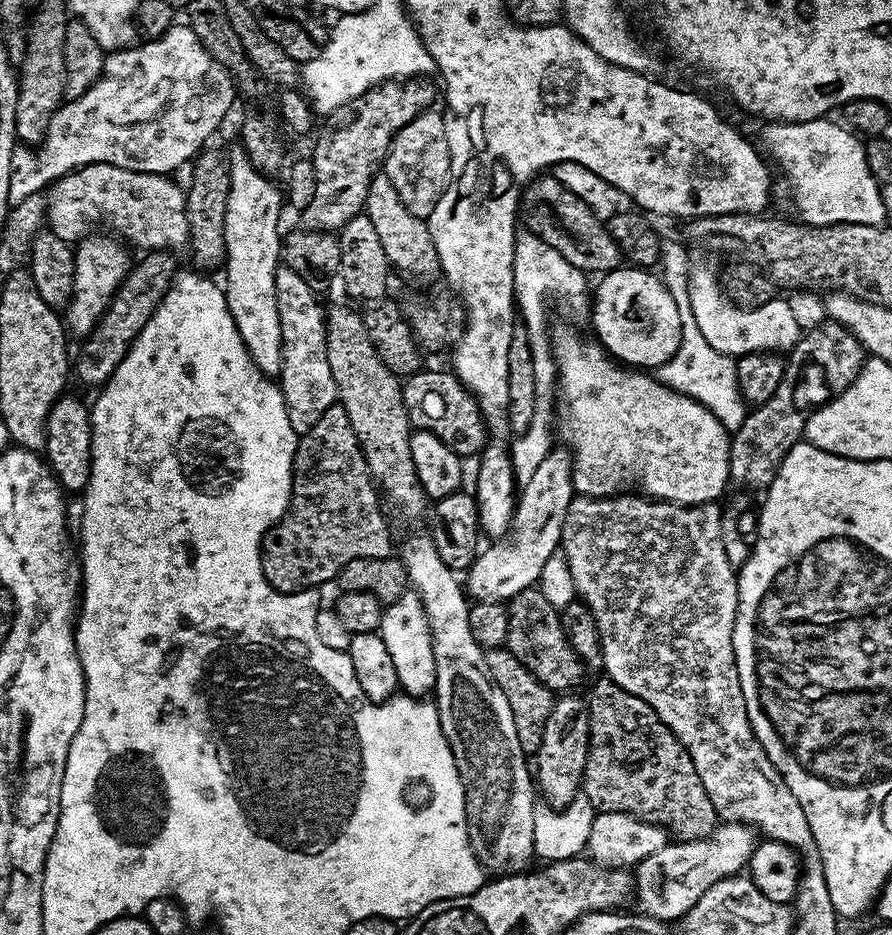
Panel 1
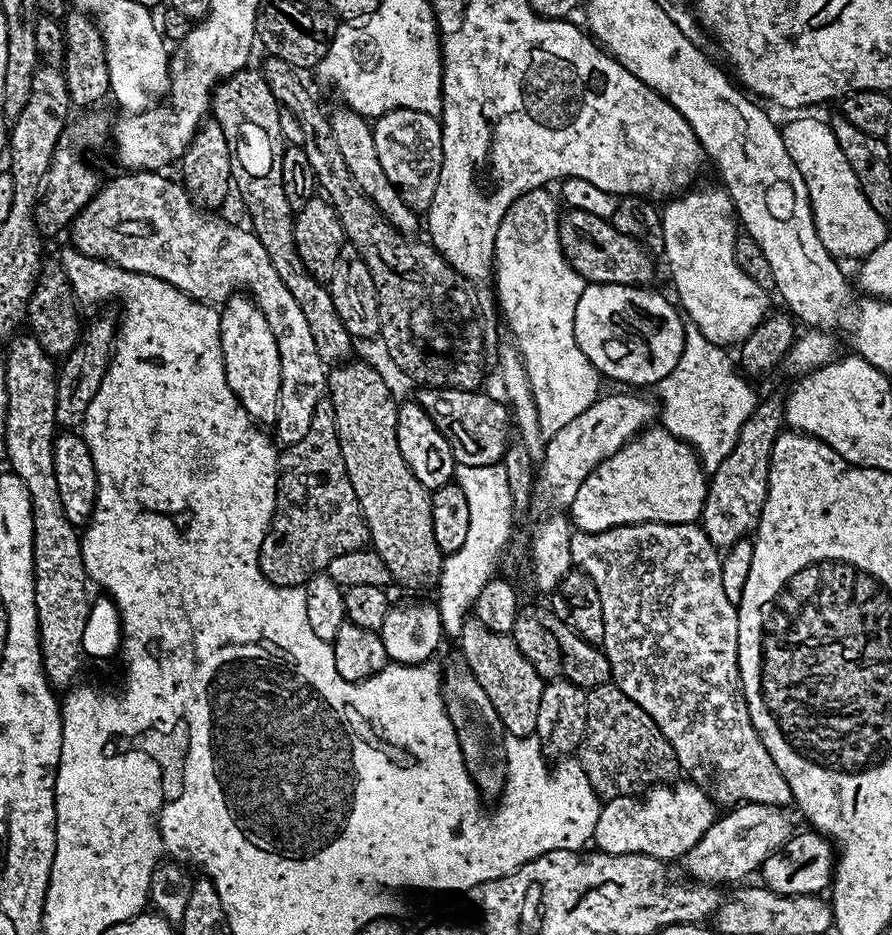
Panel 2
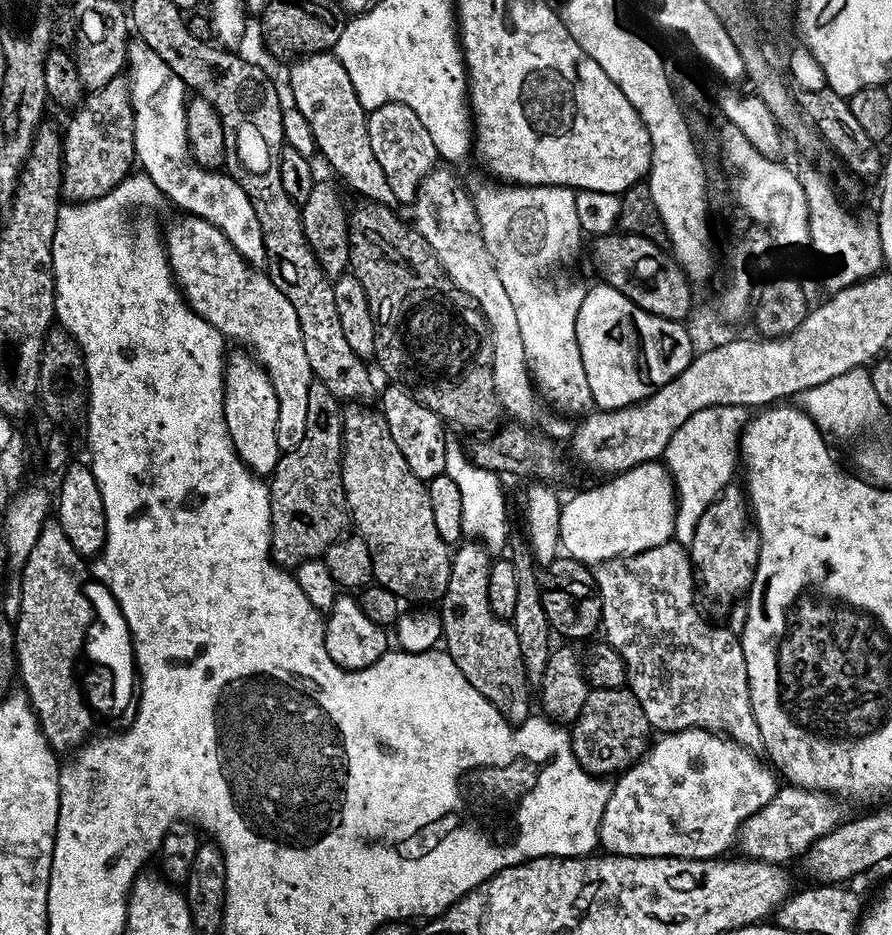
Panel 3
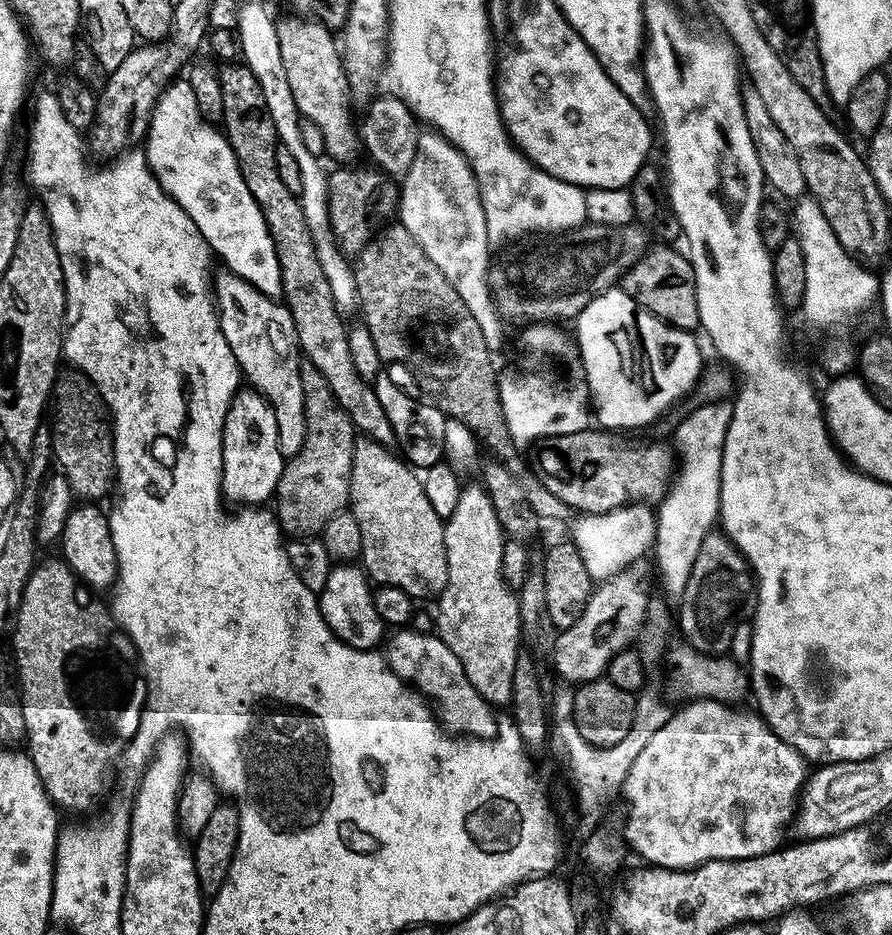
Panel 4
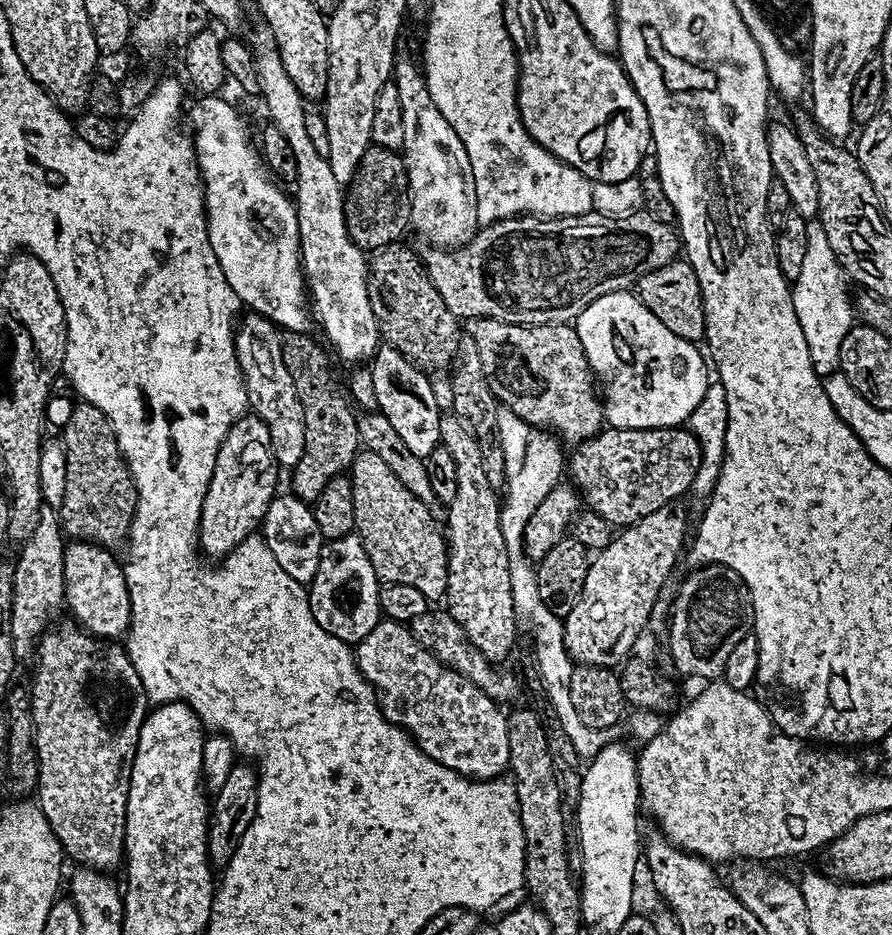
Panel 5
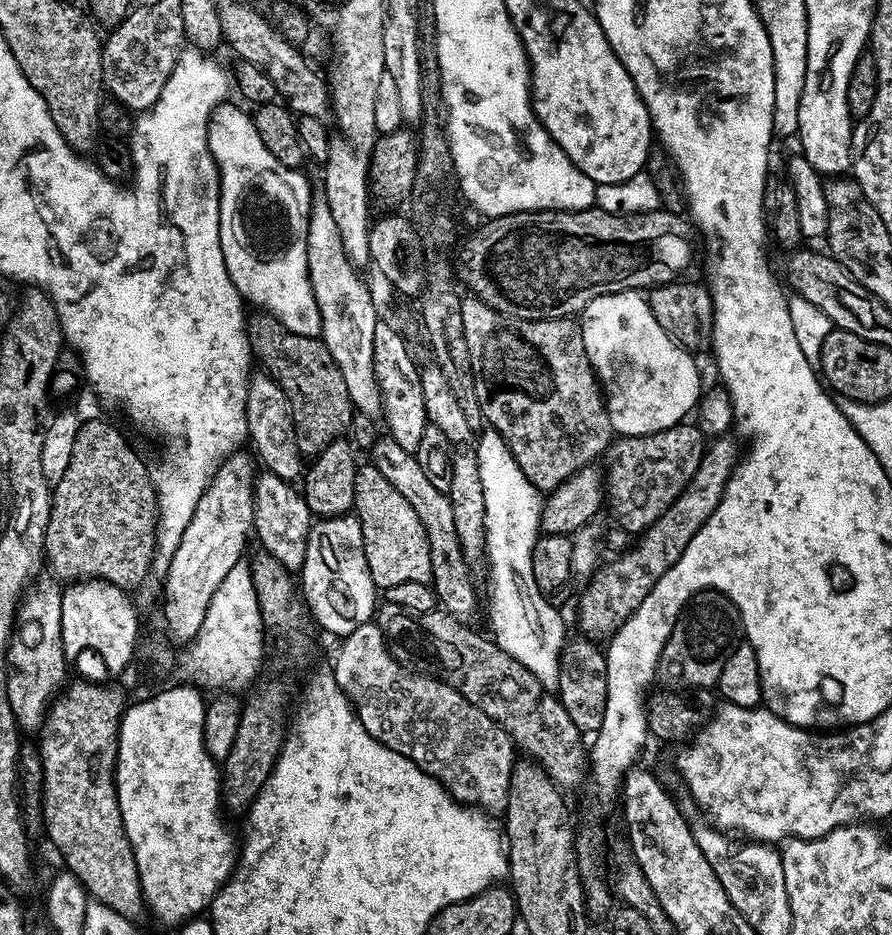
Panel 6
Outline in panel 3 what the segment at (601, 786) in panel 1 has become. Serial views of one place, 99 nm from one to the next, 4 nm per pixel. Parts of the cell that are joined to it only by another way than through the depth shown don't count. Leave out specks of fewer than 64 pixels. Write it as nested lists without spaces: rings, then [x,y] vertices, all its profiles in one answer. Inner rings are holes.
[[[627,687],[592,688],[578,718],[571,721],[570,739],[574,758],[591,775],[601,778],[619,774],[632,767],[650,747],[650,725],[638,698]]]

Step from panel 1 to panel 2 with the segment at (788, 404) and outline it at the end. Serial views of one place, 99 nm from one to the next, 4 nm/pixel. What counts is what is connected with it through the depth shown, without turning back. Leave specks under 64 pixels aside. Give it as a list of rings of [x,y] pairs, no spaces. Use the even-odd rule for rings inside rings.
[[[761,399],[750,418],[746,418],[738,434],[738,442],[734,442],[734,450],[730,450],[730,454],[726,454],[726,458],[722,458],[722,462],[711,473],[699,523],[717,549],[727,550],[732,544],[755,533],[768,493],[774,442],[785,424],[783,403],[779,399]]]

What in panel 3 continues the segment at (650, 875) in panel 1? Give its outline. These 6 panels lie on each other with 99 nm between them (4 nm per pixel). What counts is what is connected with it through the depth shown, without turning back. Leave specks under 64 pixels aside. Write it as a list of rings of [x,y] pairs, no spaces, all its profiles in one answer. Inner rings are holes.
[[[795,786],[781,787],[746,822],[741,826],[738,833],[738,848],[741,848],[745,857],[753,860],[771,860],[772,863],[783,865],[784,860],[791,856],[799,857],[813,844],[818,837],[826,835],[835,830],[837,824],[841,823],[840,808],[827,792],[817,792],[810,788],[797,788]]]

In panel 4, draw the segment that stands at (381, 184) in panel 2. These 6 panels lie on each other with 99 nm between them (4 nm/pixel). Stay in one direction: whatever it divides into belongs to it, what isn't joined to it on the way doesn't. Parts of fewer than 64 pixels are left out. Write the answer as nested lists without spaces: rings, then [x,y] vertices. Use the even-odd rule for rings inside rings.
[[[295,14],[287,15],[276,20],[276,33],[278,34],[278,50],[282,50],[282,67],[286,69],[286,78],[290,81],[290,94],[294,94],[294,102],[298,106],[301,116],[310,118],[310,122],[315,122],[318,125],[318,130],[322,130],[325,153],[329,157],[332,155],[336,162],[355,161],[352,159],[362,152],[362,141],[357,121],[352,121],[354,100],[349,93],[347,74],[343,66],[337,37],[334,35],[333,29],[316,20]]]

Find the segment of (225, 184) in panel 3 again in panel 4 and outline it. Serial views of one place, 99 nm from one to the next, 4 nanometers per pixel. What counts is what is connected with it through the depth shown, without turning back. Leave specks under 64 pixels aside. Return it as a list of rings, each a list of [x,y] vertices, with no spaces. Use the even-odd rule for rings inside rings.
[[[176,78],[164,85],[160,96],[153,106],[152,118],[149,122],[146,139],[142,144],[144,157],[148,159],[148,167],[156,174],[156,181],[164,187],[164,192],[190,214],[194,226],[202,234],[202,238],[212,249],[215,259],[220,260],[227,271],[233,272],[238,278],[250,282],[262,294],[273,298],[282,293],[282,274],[278,254],[274,250],[274,238],[266,226],[266,218],[262,218],[262,210],[246,190],[246,182],[242,178],[242,170],[236,161],[234,150],[227,136],[213,121],[208,120],[198,110],[198,98],[194,98],[194,90],[190,90],[187,78]]]

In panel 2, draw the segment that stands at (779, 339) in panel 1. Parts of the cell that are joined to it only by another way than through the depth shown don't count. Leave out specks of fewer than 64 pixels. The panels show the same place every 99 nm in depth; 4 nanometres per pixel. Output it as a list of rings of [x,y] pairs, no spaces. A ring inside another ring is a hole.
[[[700,187],[685,191],[663,205],[660,218],[664,231],[662,256],[668,259],[668,272],[676,287],[675,299],[683,315],[698,326],[711,344],[739,346],[769,315],[770,292],[758,286],[758,282],[738,266],[734,256],[738,219],[727,189]]]

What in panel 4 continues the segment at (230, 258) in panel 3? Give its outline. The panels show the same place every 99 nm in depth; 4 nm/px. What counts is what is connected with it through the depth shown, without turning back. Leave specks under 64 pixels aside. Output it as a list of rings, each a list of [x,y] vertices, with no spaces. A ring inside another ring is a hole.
[[[227,270],[215,273],[214,303],[220,329],[236,359],[236,368],[244,371],[244,376],[248,379],[245,381],[257,392],[261,392],[274,410],[274,418],[278,421],[278,450],[286,458],[298,454],[306,438],[306,410],[302,398],[302,374],[300,373],[302,353],[296,342],[296,327],[290,310],[279,299],[262,294],[262,290],[250,286],[250,282],[238,278],[233,272]]]

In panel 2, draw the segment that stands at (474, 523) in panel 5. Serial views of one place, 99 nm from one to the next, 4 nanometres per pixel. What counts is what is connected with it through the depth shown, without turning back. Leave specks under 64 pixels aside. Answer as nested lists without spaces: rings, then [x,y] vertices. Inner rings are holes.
[[[475,618],[465,619],[458,637],[463,663],[478,678],[482,690],[494,706],[500,719],[501,729],[509,737],[531,736],[538,726],[538,702],[542,702],[542,690],[546,683],[543,676],[534,670],[534,666],[518,650],[511,635],[503,636],[478,622]]]

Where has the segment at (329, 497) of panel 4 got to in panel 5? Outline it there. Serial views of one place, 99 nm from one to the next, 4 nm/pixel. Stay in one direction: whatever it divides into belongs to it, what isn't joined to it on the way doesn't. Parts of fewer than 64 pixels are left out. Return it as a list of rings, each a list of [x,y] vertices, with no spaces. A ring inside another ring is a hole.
[[[284,332],[280,345],[282,362],[286,362],[290,378],[294,378],[294,390],[302,406],[306,434],[302,458],[298,458],[296,467],[290,472],[291,491],[301,500],[314,502],[335,476],[347,473],[351,469],[352,460],[357,452],[361,451],[362,445],[356,425],[357,413],[349,397],[336,389],[336,380],[327,368],[327,356],[310,337],[308,332]]]

